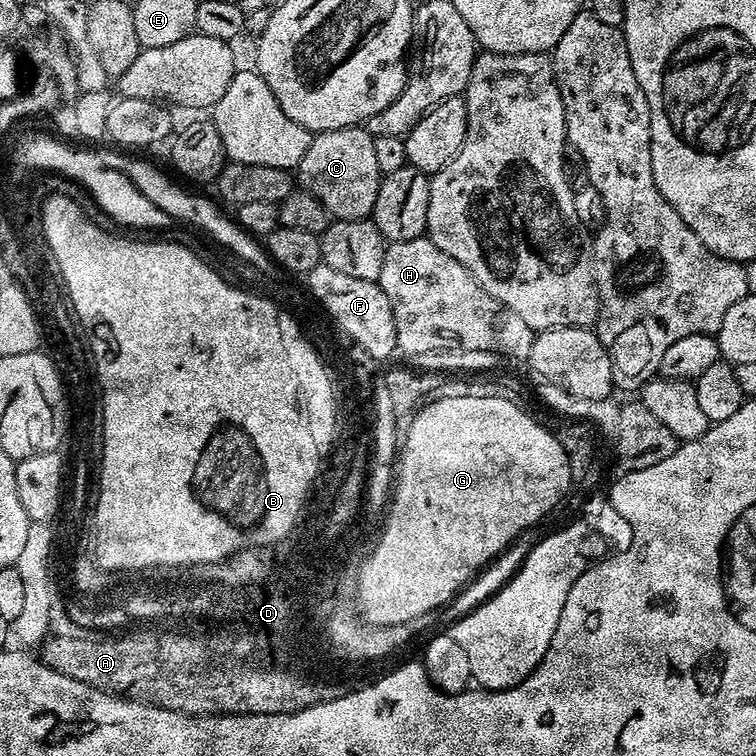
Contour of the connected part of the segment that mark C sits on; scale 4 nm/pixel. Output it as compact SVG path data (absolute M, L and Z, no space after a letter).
M364 126L335 128L313 135L298 169L298 184L303 191L322 202L329 217L338 220L371 217L382 179L372 137Z

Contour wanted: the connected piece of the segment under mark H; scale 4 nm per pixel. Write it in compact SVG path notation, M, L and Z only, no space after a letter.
M427 235L389 243L378 283L390 298L390 310L394 310L399 355L424 356L443 348L461 348L464 352L493 352L508 360L527 361L534 330L514 310L490 295L462 262L450 258L446 250L438 250Z

